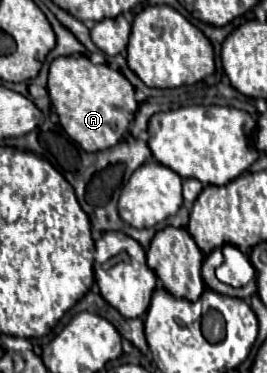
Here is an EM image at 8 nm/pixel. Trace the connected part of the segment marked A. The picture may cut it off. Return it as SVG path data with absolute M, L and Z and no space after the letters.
M60 56L50 64L48 94L62 128L84 152L98 152L118 144L138 110L134 88L122 72L112 70L108 64L96 66L84 56Z

